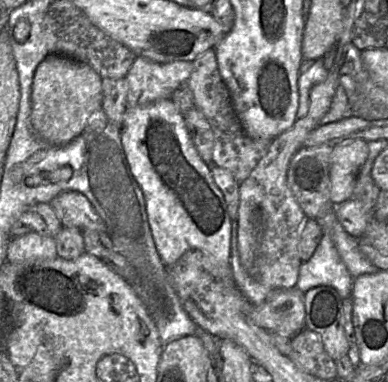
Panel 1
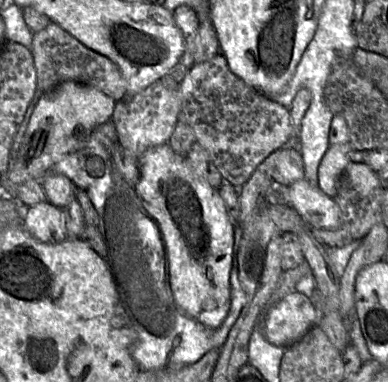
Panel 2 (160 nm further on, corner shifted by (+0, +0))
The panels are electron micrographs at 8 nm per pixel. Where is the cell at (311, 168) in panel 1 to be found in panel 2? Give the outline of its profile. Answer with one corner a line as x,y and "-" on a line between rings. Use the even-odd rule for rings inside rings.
284,146
274,152
272,152
266,159
273,155
271,179
283,185
290,185
297,180
305,178
305,170
303,158
300,151
294,146

